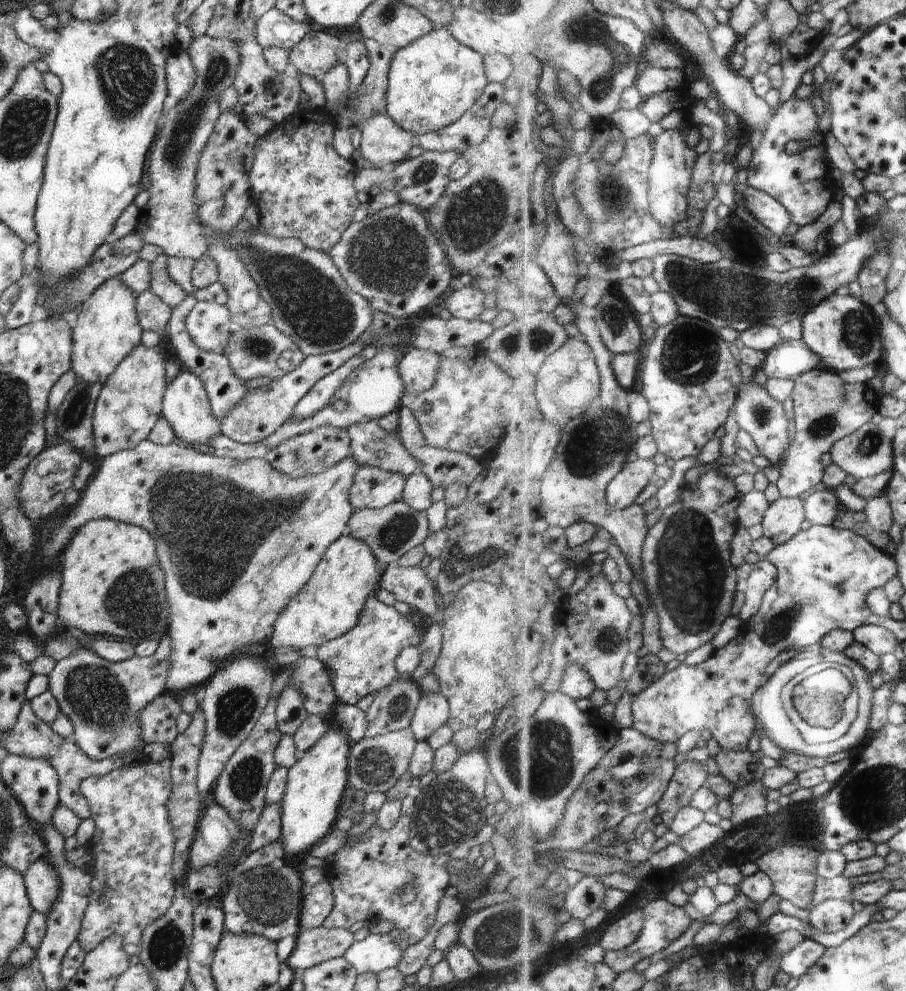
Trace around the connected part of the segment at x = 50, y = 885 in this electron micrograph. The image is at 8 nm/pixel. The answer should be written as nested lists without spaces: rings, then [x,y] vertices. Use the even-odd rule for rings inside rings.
[[[46,860],[34,861],[23,874],[31,907],[46,916],[59,897],[58,871]]]

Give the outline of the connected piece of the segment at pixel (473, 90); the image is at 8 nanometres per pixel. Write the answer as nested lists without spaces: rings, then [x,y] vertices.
[[[447,27],[435,28],[393,53],[387,79],[386,113],[414,136],[440,130],[462,118],[489,83],[483,56],[460,44]]]

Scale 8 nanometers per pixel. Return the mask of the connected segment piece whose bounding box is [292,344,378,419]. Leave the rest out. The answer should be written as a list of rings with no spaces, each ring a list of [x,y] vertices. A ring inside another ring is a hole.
[[[374,344],[365,346],[362,353],[349,358],[340,368],[321,378],[310,389],[310,392],[307,392],[306,396],[303,396],[302,400],[296,404],[294,416],[292,417],[305,419],[311,414],[321,411],[329,404],[333,394],[344,384],[350,373],[354,372],[354,368],[358,368],[365,360],[370,360],[377,353],[377,349]]]

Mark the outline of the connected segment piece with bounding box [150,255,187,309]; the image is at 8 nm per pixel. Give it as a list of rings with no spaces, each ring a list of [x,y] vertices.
[[[160,255],[151,263],[150,290],[173,309],[184,302],[187,294],[174,281],[170,280],[166,270],[166,260],[167,256]]]

